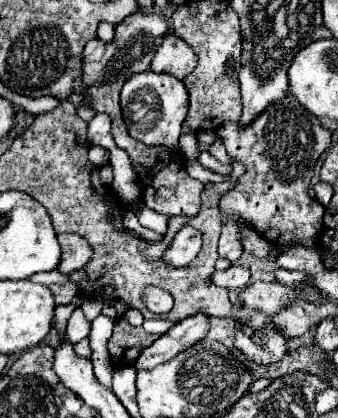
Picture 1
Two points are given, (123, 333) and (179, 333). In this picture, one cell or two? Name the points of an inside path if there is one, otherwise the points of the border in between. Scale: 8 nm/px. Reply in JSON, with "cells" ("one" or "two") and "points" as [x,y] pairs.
{"cells":"two","points":[[133,365],[139,358],[141,351],[151,345],[160,335]]}

